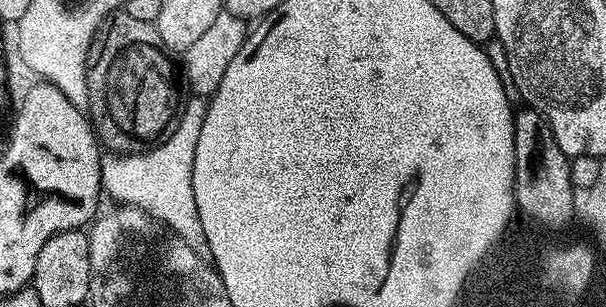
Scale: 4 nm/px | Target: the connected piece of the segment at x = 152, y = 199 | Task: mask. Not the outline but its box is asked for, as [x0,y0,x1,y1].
[100,96,210,259]

